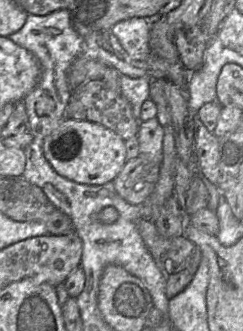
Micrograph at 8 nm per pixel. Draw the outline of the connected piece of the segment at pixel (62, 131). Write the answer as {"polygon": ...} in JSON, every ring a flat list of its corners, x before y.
{"polygon":[[64,117,43,140,43,153,61,176,86,185,113,181,127,162,125,140,113,130,95,122]]}

